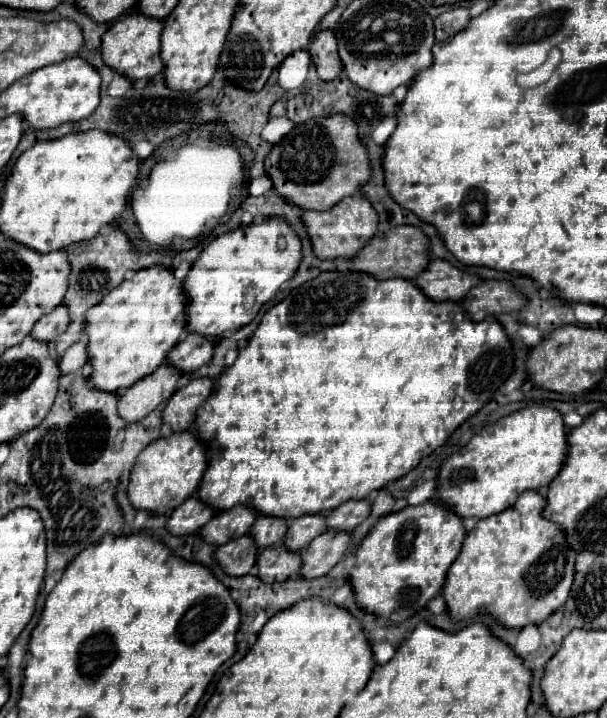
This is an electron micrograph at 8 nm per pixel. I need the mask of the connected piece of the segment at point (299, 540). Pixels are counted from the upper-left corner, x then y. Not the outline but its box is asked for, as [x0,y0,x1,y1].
[284,515,324,553]

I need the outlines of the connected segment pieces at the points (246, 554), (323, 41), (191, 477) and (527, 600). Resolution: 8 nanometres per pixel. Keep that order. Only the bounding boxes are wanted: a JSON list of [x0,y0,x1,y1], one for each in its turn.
[[214,535,258,577],[308,31,342,81],[128,433,206,515],[442,493,576,629]]

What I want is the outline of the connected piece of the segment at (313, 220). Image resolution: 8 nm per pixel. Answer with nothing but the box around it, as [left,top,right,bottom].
[300,195,378,259]

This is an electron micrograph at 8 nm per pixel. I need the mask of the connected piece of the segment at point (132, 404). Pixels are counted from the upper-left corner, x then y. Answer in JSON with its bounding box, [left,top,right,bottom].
[118,365,182,423]

